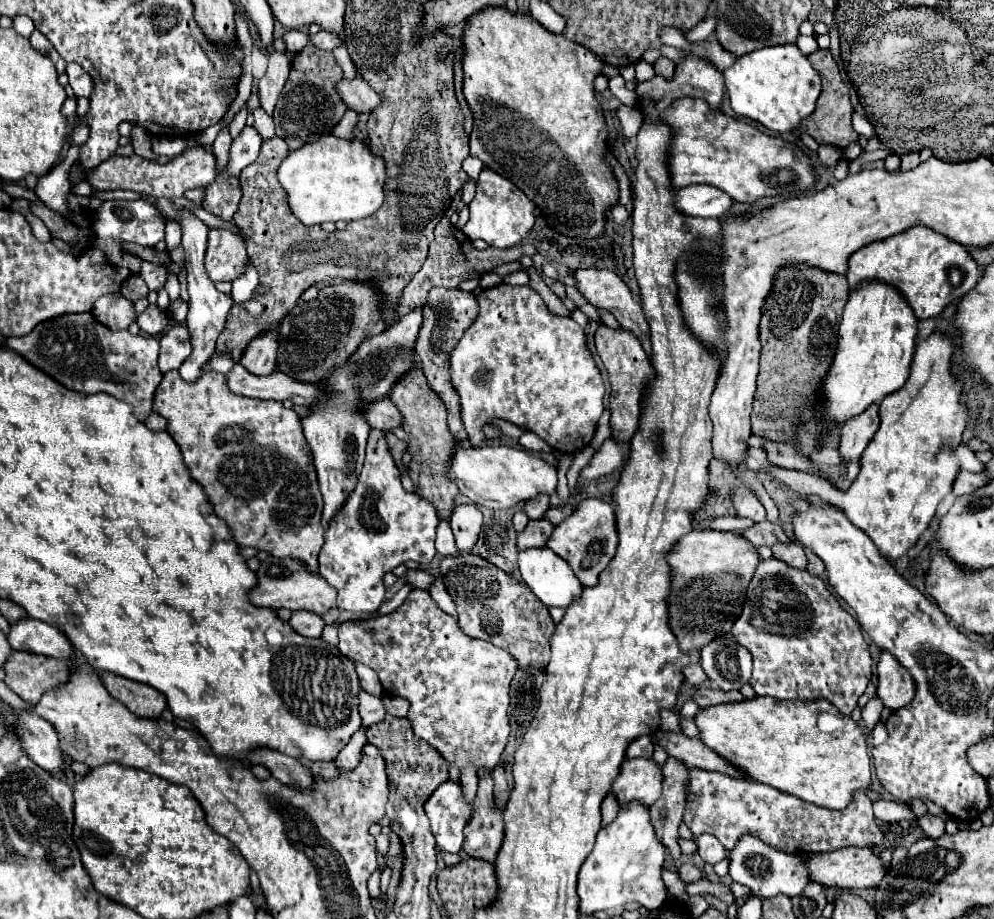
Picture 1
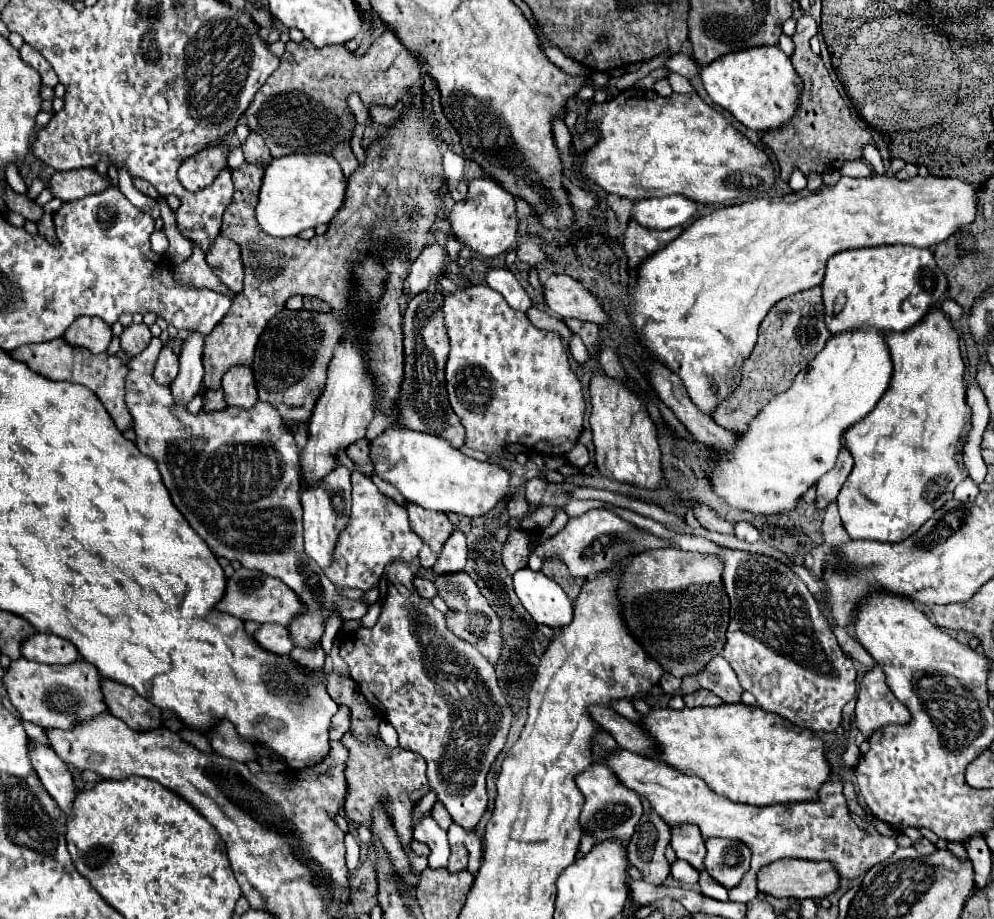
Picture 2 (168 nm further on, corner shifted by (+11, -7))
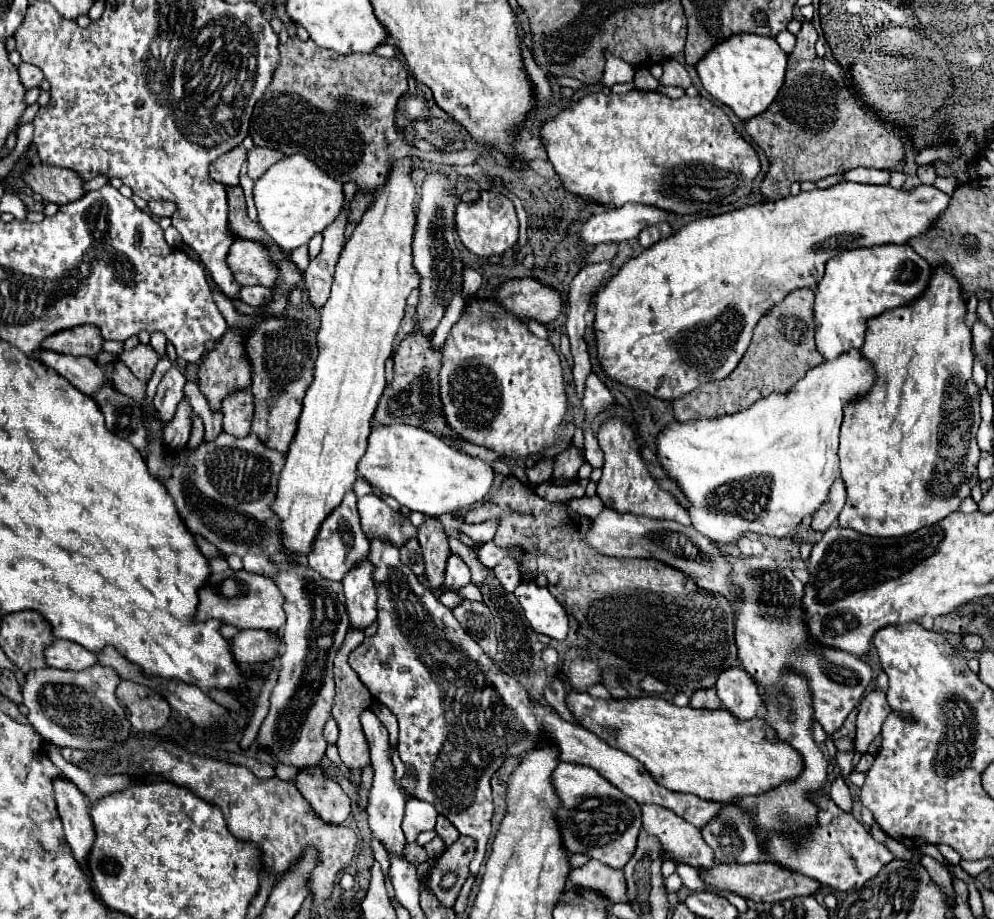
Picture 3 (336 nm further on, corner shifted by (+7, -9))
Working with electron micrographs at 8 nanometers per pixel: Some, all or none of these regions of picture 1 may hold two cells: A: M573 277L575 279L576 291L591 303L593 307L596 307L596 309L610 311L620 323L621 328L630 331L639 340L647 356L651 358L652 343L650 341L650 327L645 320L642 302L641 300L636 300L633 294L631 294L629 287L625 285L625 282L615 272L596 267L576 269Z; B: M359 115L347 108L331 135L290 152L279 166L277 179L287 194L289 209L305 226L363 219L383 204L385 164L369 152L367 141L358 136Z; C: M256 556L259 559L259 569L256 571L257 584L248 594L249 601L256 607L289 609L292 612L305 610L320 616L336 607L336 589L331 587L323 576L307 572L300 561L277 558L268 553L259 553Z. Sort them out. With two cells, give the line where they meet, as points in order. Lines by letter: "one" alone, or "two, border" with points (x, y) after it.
A: one
B: two, border (332, 134), (346, 140), (351, 140), (358, 136)
C: one

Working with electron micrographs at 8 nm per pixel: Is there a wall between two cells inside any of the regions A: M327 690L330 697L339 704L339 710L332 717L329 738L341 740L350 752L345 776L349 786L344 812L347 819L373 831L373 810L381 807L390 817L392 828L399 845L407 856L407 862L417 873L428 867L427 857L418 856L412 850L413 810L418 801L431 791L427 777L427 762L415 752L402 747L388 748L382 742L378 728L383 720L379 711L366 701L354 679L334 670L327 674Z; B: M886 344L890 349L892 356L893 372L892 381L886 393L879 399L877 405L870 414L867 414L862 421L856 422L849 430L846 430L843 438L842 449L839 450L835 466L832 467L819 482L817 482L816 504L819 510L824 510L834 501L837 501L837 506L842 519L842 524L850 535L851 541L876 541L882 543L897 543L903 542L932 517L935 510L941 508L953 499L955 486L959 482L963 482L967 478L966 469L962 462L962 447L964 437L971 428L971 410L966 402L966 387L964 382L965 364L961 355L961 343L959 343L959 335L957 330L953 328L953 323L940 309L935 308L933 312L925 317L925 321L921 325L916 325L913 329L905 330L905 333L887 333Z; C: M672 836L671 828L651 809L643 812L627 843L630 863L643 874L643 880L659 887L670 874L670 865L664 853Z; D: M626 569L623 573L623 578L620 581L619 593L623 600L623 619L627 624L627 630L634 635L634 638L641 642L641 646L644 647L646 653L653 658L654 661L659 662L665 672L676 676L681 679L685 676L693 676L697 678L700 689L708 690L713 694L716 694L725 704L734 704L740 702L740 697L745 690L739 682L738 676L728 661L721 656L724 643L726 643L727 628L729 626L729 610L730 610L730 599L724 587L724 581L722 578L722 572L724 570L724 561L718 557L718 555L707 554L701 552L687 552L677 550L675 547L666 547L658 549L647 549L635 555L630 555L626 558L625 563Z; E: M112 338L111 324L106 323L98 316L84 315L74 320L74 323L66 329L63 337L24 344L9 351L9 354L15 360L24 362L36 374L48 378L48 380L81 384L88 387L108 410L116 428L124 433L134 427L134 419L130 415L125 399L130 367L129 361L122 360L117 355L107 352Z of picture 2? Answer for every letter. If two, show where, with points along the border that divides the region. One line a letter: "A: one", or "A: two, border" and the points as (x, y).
A: two, border (339, 705), (344, 704), (350, 713), (350, 725), (341, 739)
B: two, border (843, 445), (849, 450), (853, 461), (850, 472), (837, 493), (837, 500)
C: one
D: two, border (720, 655), (716, 654), (695, 677)
E: two, border (63, 337), (70, 343), (85, 346), (93, 352), (106, 351)

